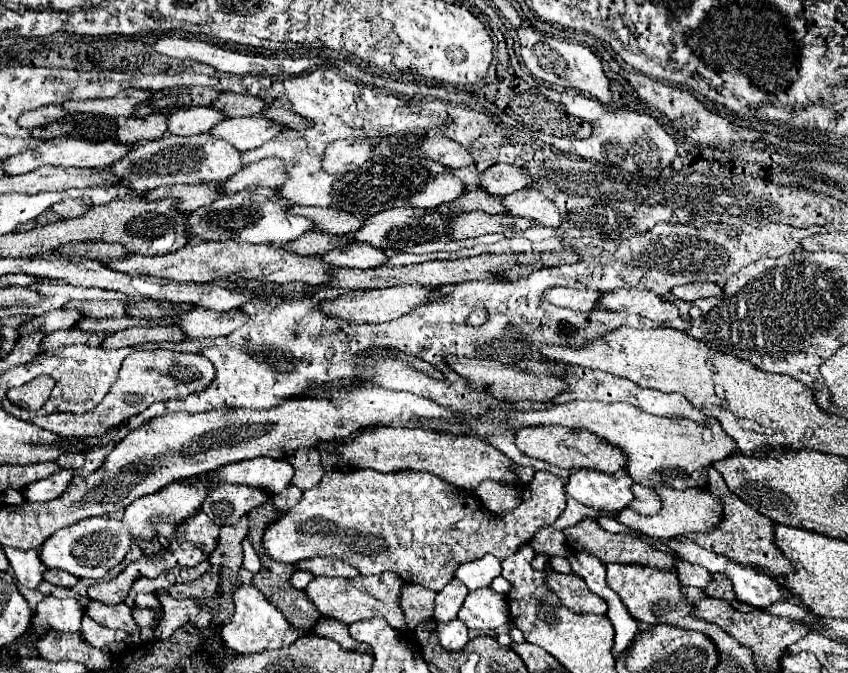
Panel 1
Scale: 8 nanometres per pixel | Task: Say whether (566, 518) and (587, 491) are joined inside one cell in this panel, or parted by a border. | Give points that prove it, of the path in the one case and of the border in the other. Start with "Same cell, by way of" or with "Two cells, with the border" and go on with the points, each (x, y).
Two cells, with the border (567, 497), (578, 500), (584, 506), (606, 509), (607, 511), (619, 511)

